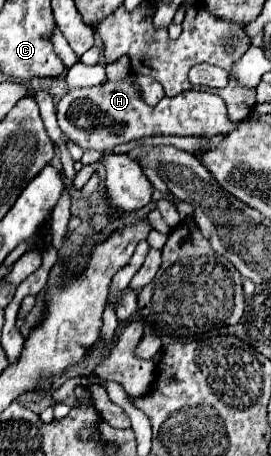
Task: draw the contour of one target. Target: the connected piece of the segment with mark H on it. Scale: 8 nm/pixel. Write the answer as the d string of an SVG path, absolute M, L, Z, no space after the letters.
M127 75L119 81L107 81L95 87L85 87L85 89L73 89L67 95L63 95L63 99L57 105L57 121L61 131L75 141L83 151L95 149L95 151L111 151L123 143L135 141L135 139L143 139L143 137L155 137L155 135L177 135L177 137L213 137L213 135L227 135L233 129L237 129L239 123L229 121L225 103L221 101L221 97L217 93L209 93L209 91L185 91L179 93L175 97L163 97L155 107L147 105L143 101L141 89L135 83L135 75Z

